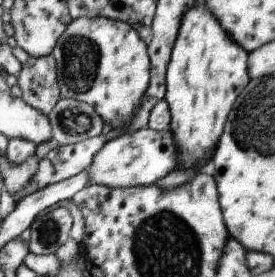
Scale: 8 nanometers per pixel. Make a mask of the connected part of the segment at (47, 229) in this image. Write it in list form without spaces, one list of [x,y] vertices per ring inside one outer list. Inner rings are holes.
[[[67,208],[40,211],[28,227],[25,239],[28,251],[35,255],[55,253],[70,237],[71,215]]]

